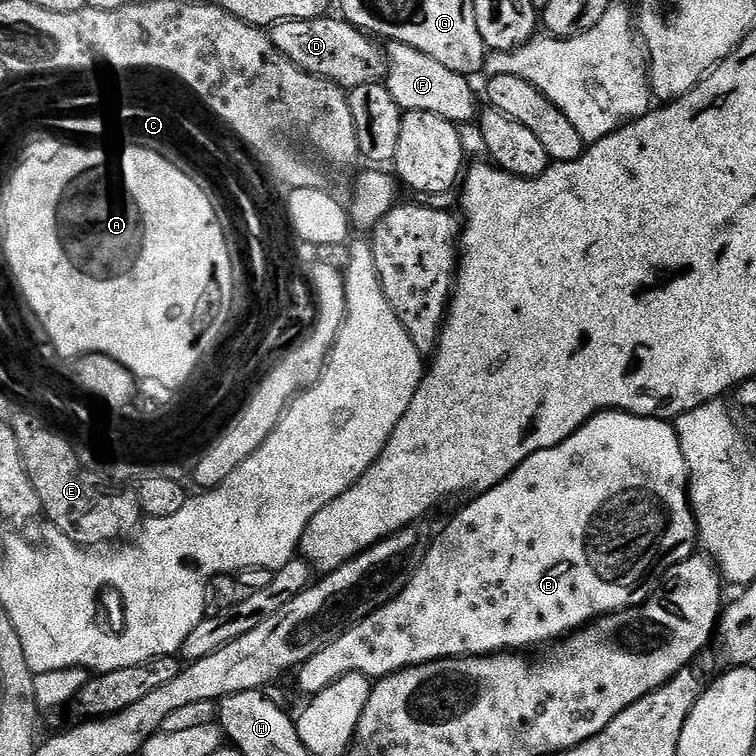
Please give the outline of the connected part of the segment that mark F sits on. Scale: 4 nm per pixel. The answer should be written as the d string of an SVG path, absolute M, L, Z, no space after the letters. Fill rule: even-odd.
M389 43L386 59L386 87L390 90L390 98L394 98L404 112L438 114L457 126L465 126L477 119L476 92L469 77L442 66L442 62L434 62L430 54L422 54L422 50L414 50L405 44Z

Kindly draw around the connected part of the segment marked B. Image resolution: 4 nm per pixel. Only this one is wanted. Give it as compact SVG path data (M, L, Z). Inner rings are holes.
M600 412L596 416L590 417L583 426L581 426L574 434L570 434L570 438L566 438L558 446L554 446L550 450L538 450L534 454L530 454L530 458L526 458L526 462L522 462L522 466L514 469L501 484L494 486L490 490L479 493L444 529L440 532L440 537L431 541L430 547L424 553L424 561L418 566L418 570L410 578L410 582L403 590L396 595L393 600L387 600L377 612L372 612L360 624L355 624L350 630L346 630L334 642L330 642L322 650L318 650L318 654L314 654L314 658L310 658L305 664L300 665L298 675L300 675L300 688L307 694L315 694L326 690L326 686L330 686L338 678L342 678L346 674L354 674L361 672L369 678L379 678L389 676L395 672L401 672L404 668L412 668L416 664L425 664L426 662L434 662L442 658L454 658L455 656L490 656L493 654L512 654L517 650L528 650L524 648L532 648L535 644L544 644L543 646L551 645L553 642L559 642L565 636L572 635L573 632L584 627L585 624L591 624L592 621L599 616L608 616L611 612L621 612L623 608L636 608L639 604L644 604L651 598L652 593L657 591L660 586L660 581L664 579L664 575L671 570L678 562L689 560L690 557L697 551L698 537L696 534L696 519L692 513L692 503L688 500L688 467L686 466L686 458L682 458L682 446L678 442L678 434L675 427L669 421L658 420L655 416L632 416L629 412Z

